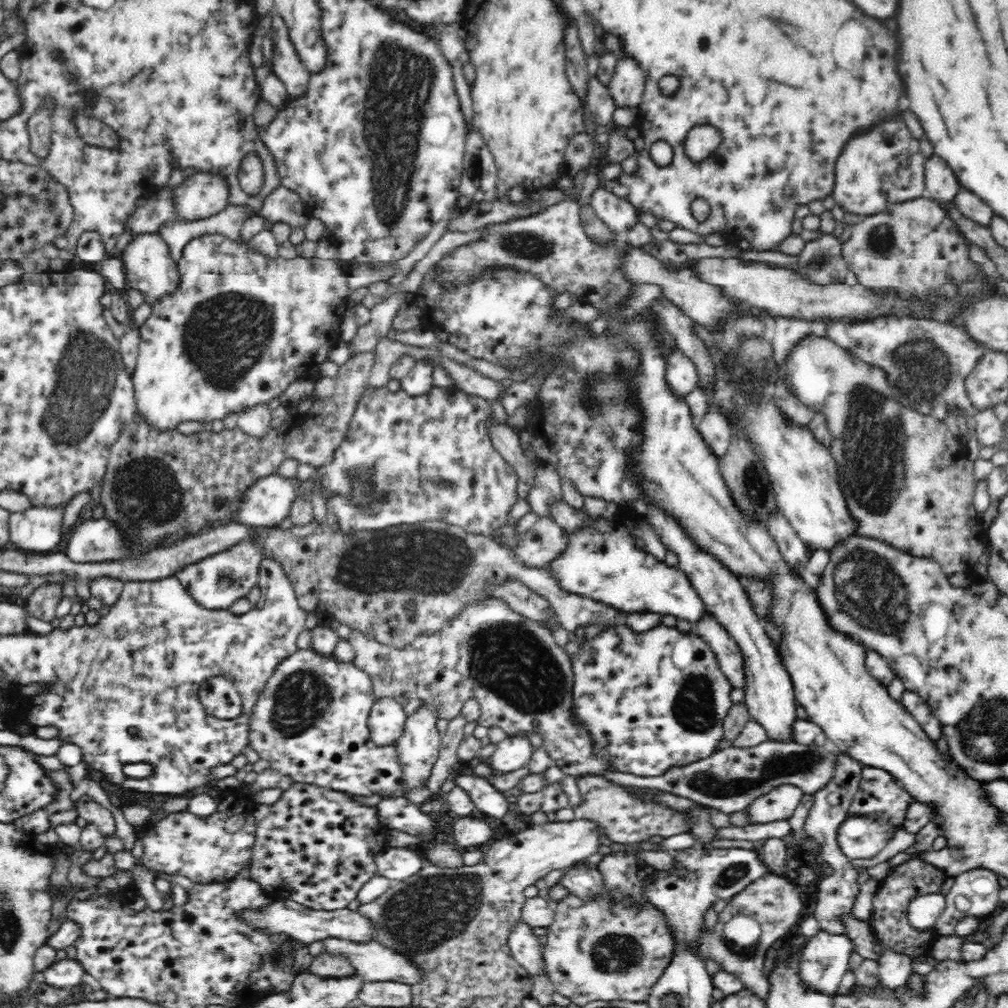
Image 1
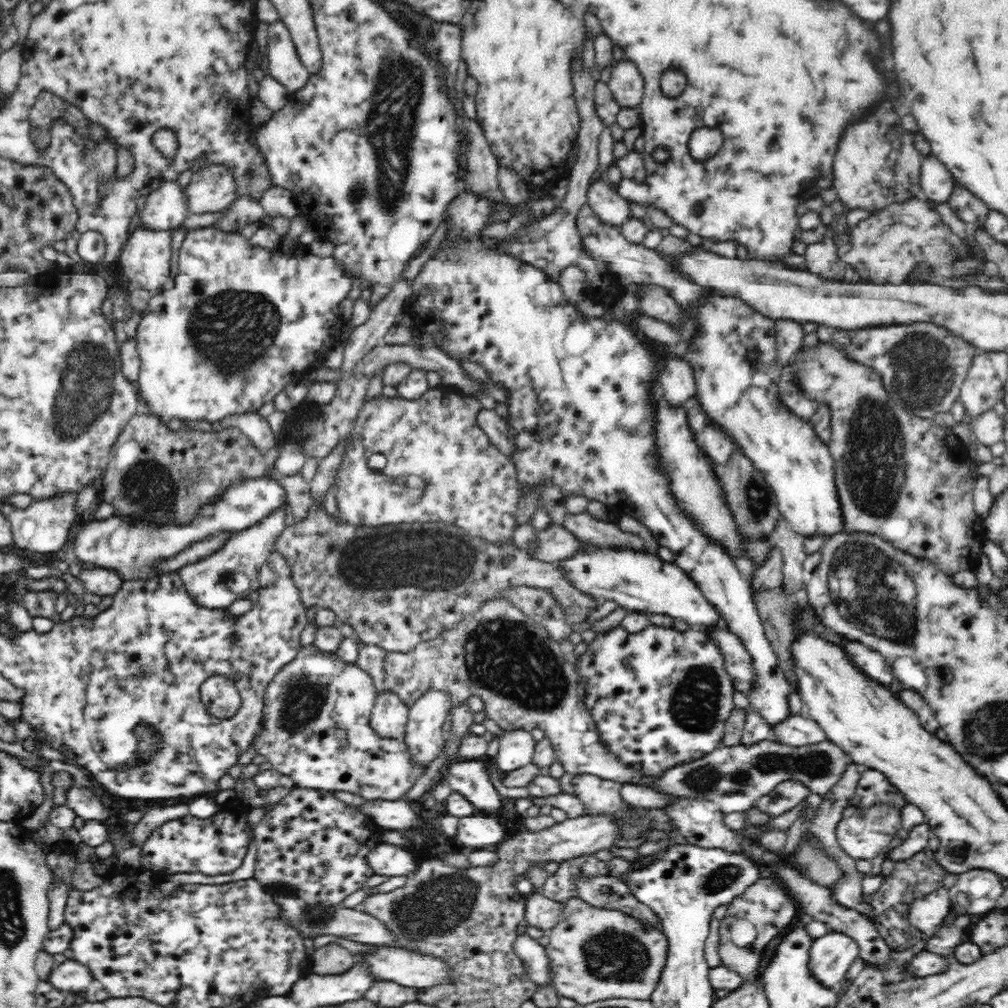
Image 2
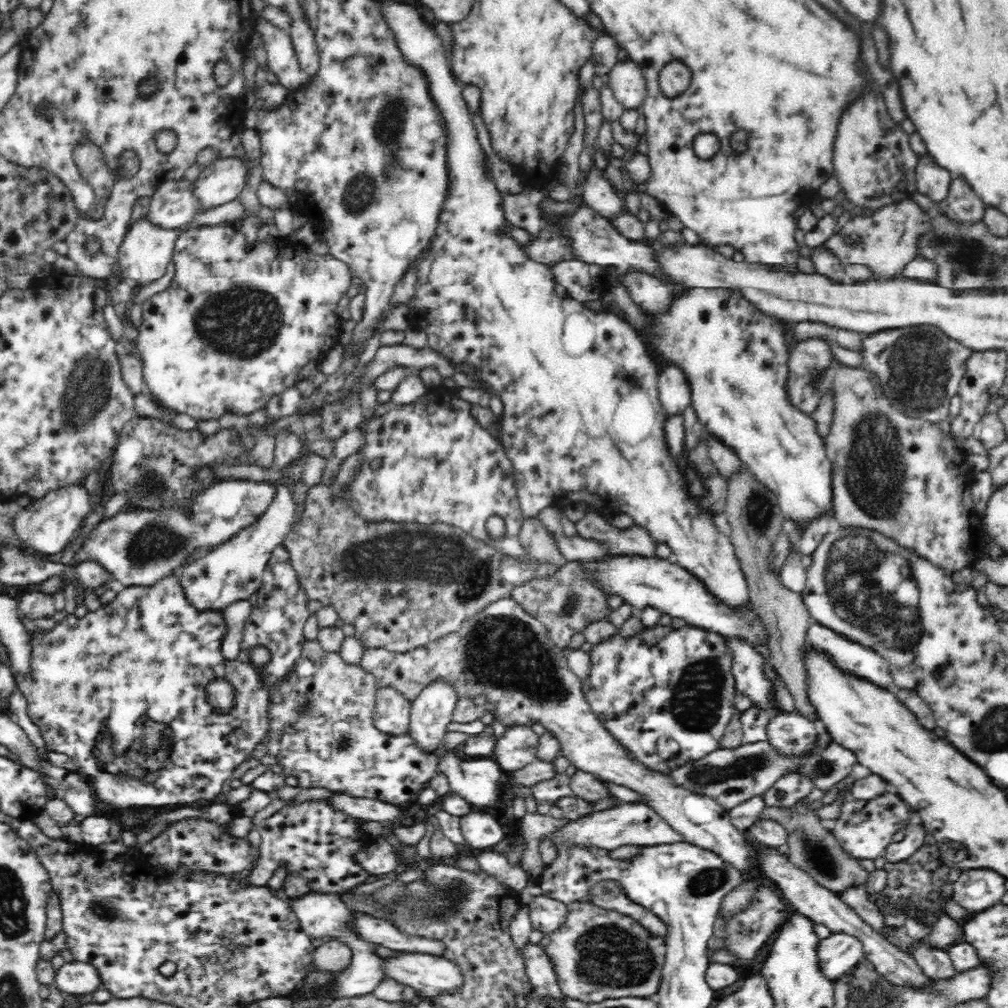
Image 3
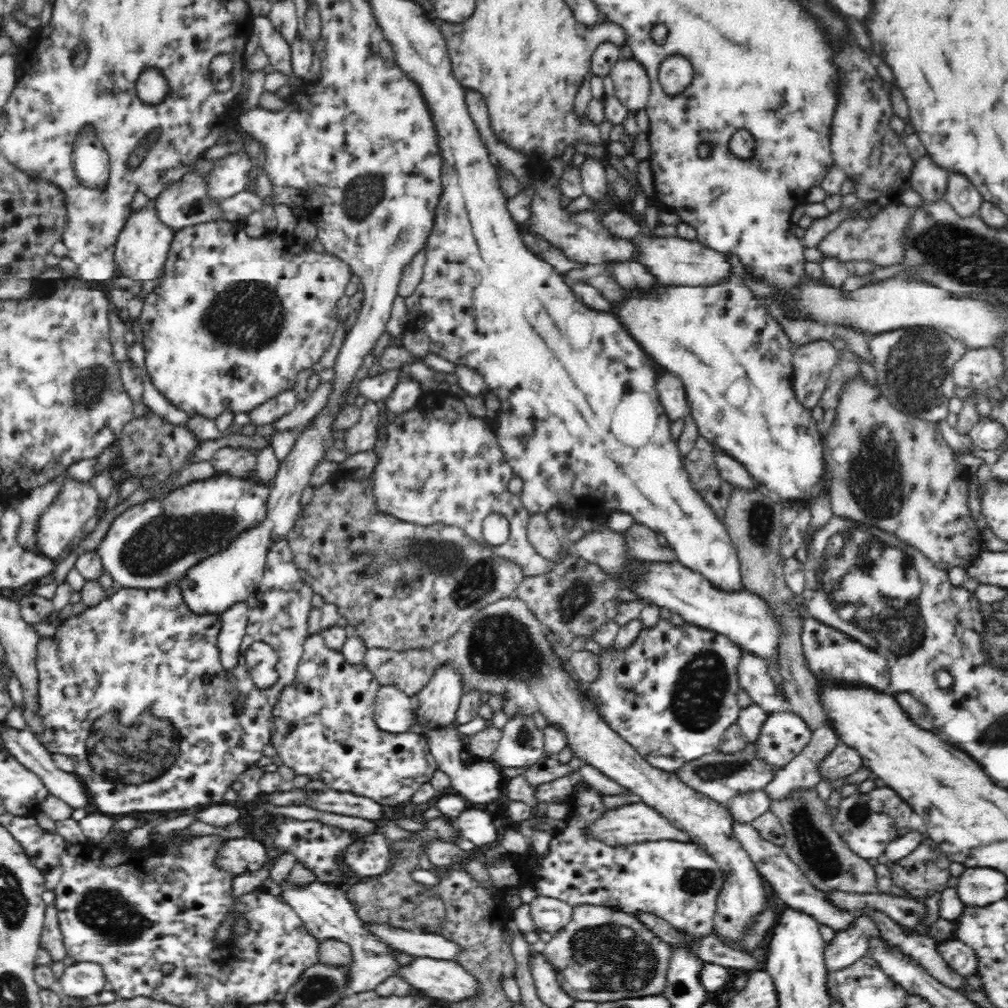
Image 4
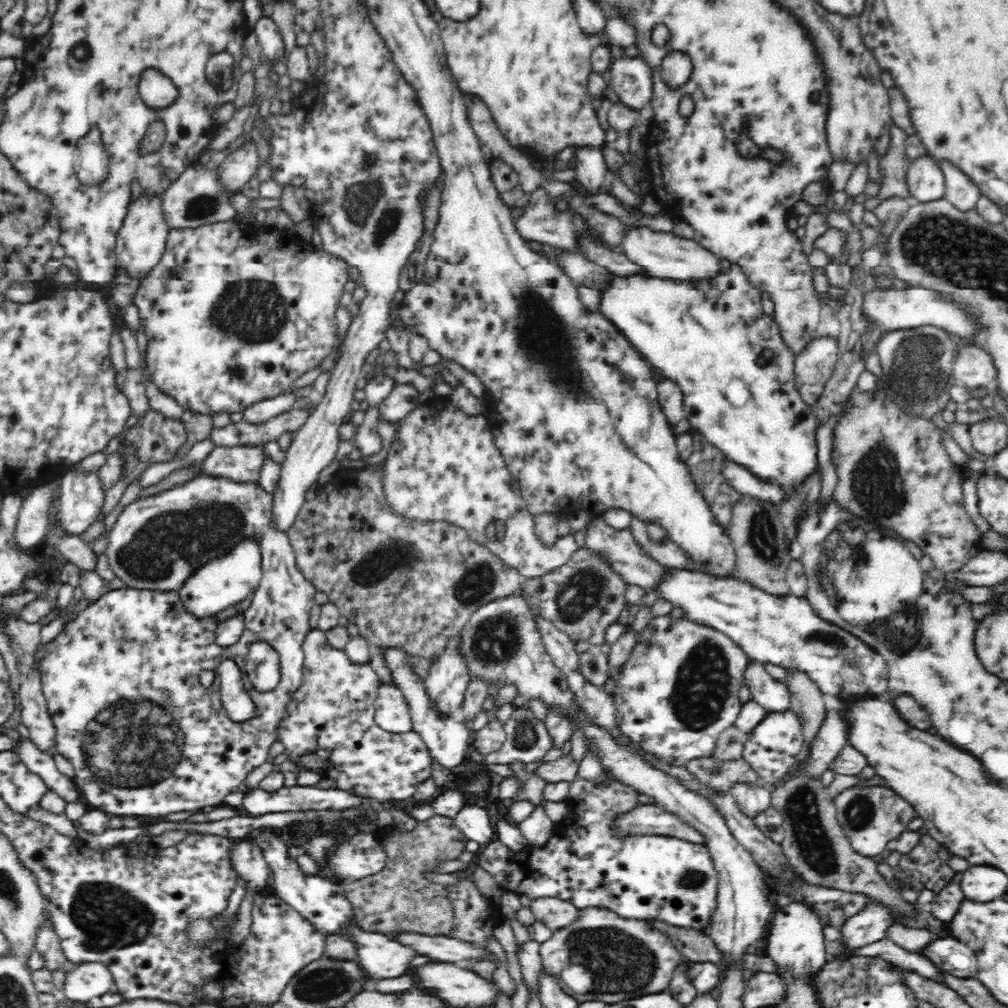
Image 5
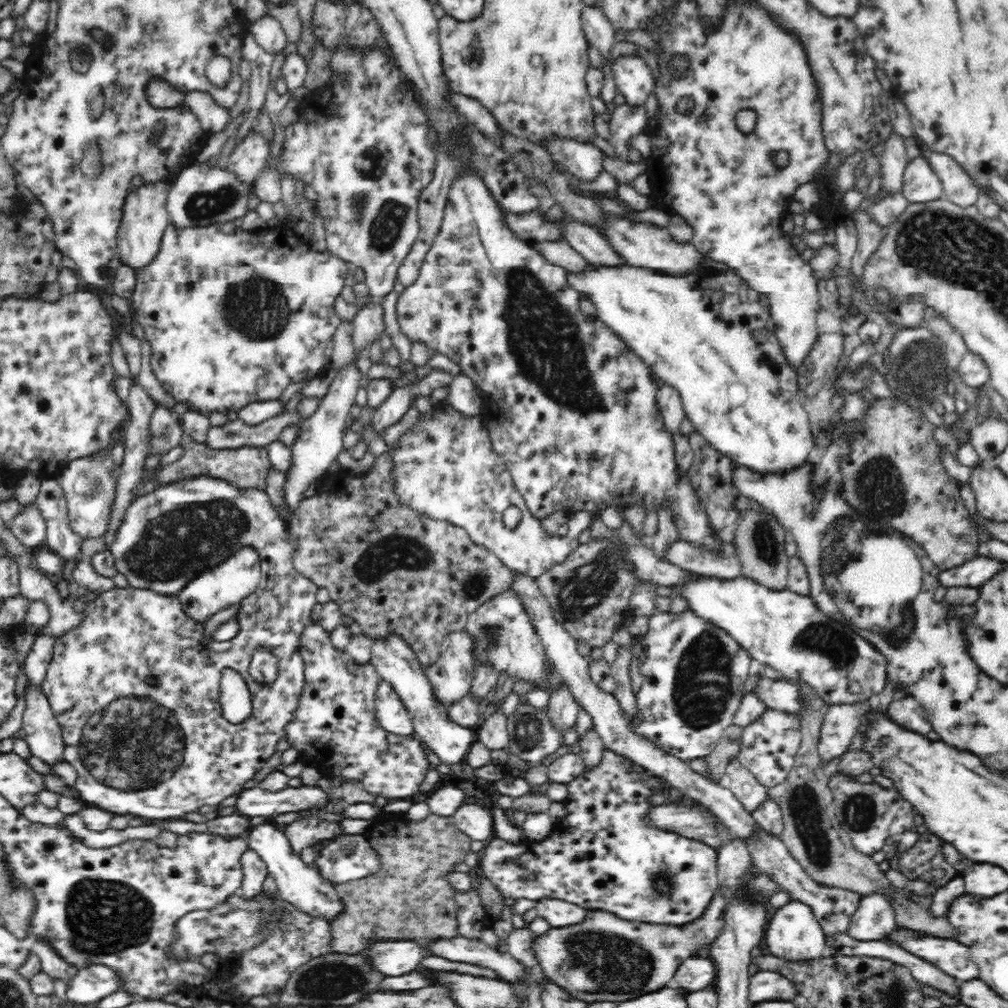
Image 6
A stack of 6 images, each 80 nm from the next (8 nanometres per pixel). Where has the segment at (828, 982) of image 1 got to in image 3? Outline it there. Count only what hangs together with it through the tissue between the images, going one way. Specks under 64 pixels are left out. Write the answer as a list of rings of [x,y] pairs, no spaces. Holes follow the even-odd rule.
[[[838,934],[820,940],[819,962],[824,975],[834,980],[865,958],[862,941],[856,936]]]

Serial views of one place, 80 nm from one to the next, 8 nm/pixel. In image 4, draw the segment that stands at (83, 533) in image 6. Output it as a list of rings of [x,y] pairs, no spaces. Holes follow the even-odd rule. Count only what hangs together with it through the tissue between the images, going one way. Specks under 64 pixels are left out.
[[[68,477],[56,496],[56,500],[50,504],[46,514],[40,518],[40,530],[38,530],[38,543],[35,550],[44,557],[57,560],[60,555],[64,555],[66,546],[72,541],[74,536],[84,530],[84,526],[90,522],[90,518],[96,516],[96,510],[100,506],[100,494],[96,492],[90,482],[80,482],[72,477]]]

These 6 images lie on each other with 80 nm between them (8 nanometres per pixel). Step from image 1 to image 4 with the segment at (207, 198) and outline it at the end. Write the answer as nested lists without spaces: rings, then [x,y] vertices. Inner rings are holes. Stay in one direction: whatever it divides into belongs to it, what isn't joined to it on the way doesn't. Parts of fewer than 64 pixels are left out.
[[[243,149],[217,160],[206,174],[208,191],[216,199],[226,199],[247,189],[252,175],[252,156]]]

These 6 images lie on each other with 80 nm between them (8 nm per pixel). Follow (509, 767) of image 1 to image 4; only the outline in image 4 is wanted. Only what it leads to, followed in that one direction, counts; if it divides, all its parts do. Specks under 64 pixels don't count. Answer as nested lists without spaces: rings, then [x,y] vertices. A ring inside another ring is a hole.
[[[516,713],[512,718],[508,718],[496,752],[485,762],[494,763],[499,768],[530,767],[544,756],[544,731],[536,726],[533,715]]]

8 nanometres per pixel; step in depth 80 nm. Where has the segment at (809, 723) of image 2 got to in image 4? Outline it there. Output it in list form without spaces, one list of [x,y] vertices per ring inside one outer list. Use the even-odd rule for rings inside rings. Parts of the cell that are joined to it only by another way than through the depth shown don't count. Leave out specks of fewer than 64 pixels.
[[[790,710],[769,713],[761,726],[758,738],[753,742],[753,755],[757,760],[762,762],[765,760],[765,764],[769,766],[771,772],[778,772],[806,748],[811,734],[811,730],[808,730],[802,718]]]

